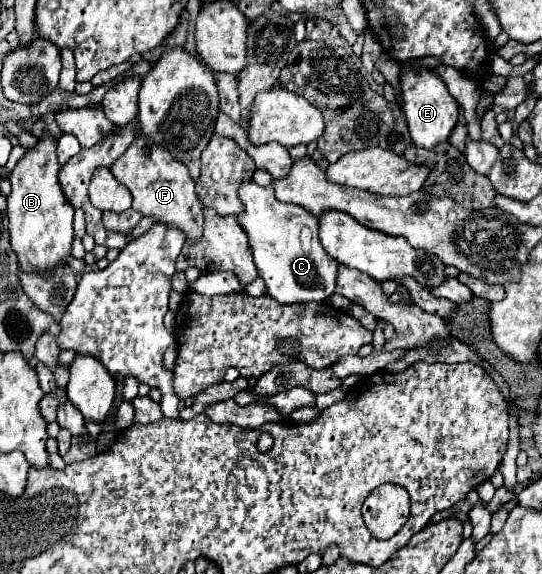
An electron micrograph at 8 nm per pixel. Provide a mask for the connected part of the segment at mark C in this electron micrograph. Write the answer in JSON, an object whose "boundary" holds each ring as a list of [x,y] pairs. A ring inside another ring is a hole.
{"boundary":[[[253,179],[241,183],[237,193],[243,203],[237,221],[247,233],[255,267],[267,285],[267,293],[283,305],[329,299],[335,293],[339,263],[321,247],[317,217],[299,205],[277,201],[273,187],[261,187]]]}

